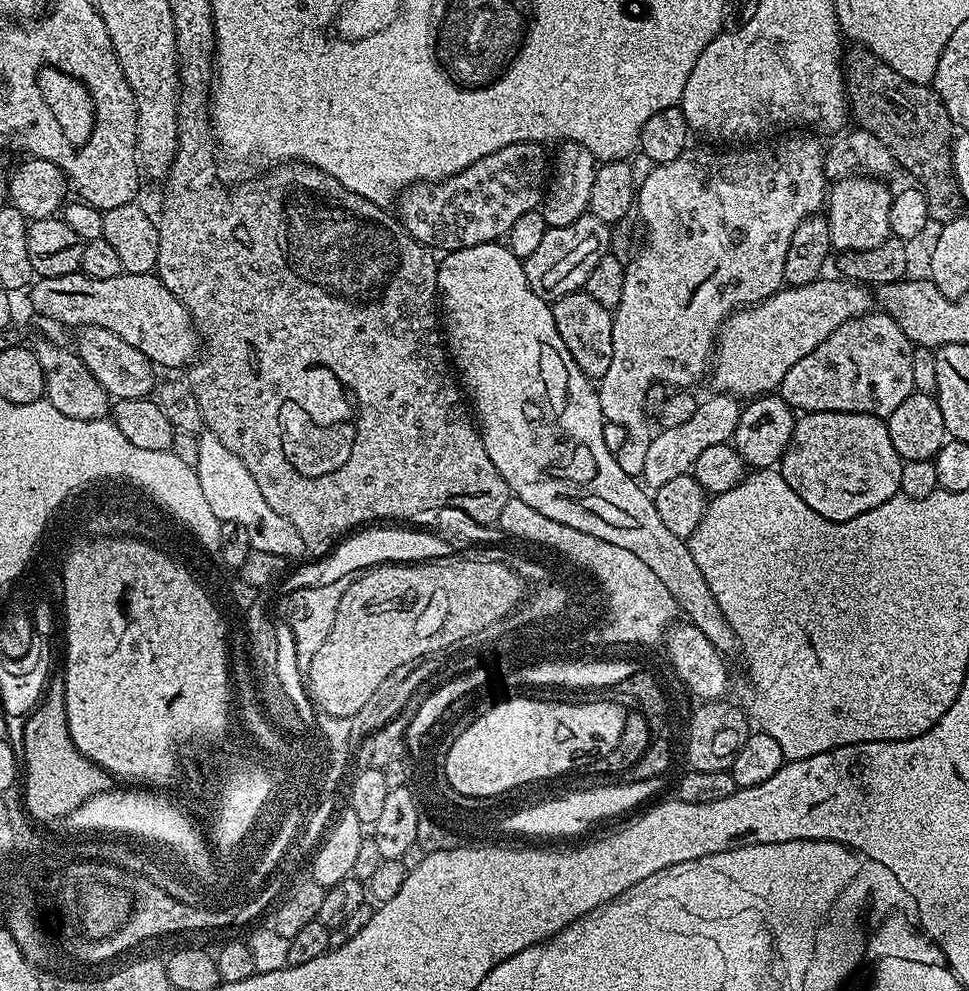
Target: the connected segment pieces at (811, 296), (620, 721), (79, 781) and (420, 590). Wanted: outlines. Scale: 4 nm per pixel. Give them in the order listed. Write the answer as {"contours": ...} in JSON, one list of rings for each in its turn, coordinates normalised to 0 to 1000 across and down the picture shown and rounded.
{"contours":[[[[847,281],[836,285],[832,289],[806,290],[798,299],[792,299],[782,307],[774,307],[756,314],[743,331],[743,338],[739,341],[737,358],[733,364],[733,383],[740,397],[754,398],[761,402],[779,402],[789,398],[797,398],[804,393],[807,381],[811,381],[811,373],[824,365],[824,361],[832,361],[836,353],[840,353],[865,329],[886,319],[895,319],[902,311],[902,299],[893,288],[880,287],[878,283],[862,281],[853,283]]],[[[542,700],[529,702],[533,702],[529,706],[520,706],[496,718],[484,735],[473,741],[469,753],[464,753],[462,760],[457,763],[456,783],[469,797],[481,803],[510,803],[527,795],[540,796],[541,791],[548,787],[566,787],[569,783],[578,783],[588,778],[598,767],[606,763],[626,763],[630,757],[634,757],[634,753],[638,753],[638,745],[642,745],[646,714],[634,707],[591,710],[585,705],[550,706]]],[[[80,753],[72,755],[70,763],[72,765],[31,765],[31,781],[23,781],[23,795],[25,791],[25,811],[35,826],[65,828],[67,823],[85,813],[85,809],[117,794],[118,784],[86,763]]],[[[409,568],[393,569],[392,572],[386,572],[383,581],[377,582],[370,589],[363,592],[362,596],[359,596],[359,600],[356,601],[354,609],[351,612],[350,623],[347,626],[347,634],[343,637],[343,643],[338,645],[337,650],[334,650],[334,653],[330,655],[329,661],[326,661],[325,666],[323,666],[321,691],[317,694],[317,699],[322,709],[331,719],[336,721],[362,725],[369,720],[374,712],[377,712],[378,708],[385,703],[385,695],[388,694],[388,690],[396,682],[400,684],[402,680],[407,679],[405,674],[409,673],[409,670],[416,669],[416,667],[422,666],[422,663],[431,662],[434,659],[440,661],[441,655],[449,654],[453,659],[455,656],[460,656],[465,650],[474,651],[479,648],[480,639],[487,638],[487,635],[495,634],[495,631],[503,630],[505,626],[511,625],[511,621],[515,617],[523,617],[523,614],[527,613],[536,598],[537,588],[533,581],[525,574],[512,572],[512,570],[505,572],[505,569],[473,569],[461,570],[459,573],[434,573],[431,568]]]]}

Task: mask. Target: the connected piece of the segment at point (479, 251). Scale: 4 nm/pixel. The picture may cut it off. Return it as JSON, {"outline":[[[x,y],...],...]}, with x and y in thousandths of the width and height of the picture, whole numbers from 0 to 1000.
{"outline":[[[516,244],[485,248],[472,254],[463,254],[453,263],[450,289],[452,303],[456,308],[456,331],[460,336],[460,351],[464,356],[465,366],[473,376],[474,386],[489,413],[489,424],[498,439],[502,458],[506,458],[506,466],[510,466],[514,478],[518,478],[518,482],[523,486],[525,497],[535,502],[535,504],[539,504],[551,515],[555,515],[557,519],[572,524],[573,527],[578,527],[604,539],[612,540],[615,544],[634,548],[645,555],[650,555],[655,562],[663,563],[667,570],[671,571],[671,574],[675,575],[676,579],[679,579],[679,583],[687,589],[687,594],[691,595],[691,599],[698,604],[701,617],[705,621],[706,618],[710,621],[707,622],[709,629],[720,632],[720,636],[724,636],[724,640],[729,640],[729,644],[733,644],[733,648],[742,658],[754,660],[756,657],[759,659],[762,654],[762,647],[757,636],[749,628],[741,609],[737,607],[737,601],[733,599],[733,593],[729,591],[729,585],[724,583],[724,577],[720,575],[720,569],[716,567],[716,561],[712,559],[707,542],[695,539],[683,528],[683,523],[679,523],[676,504],[667,495],[666,489],[657,486],[650,478],[646,478],[646,474],[642,474],[642,470],[638,470],[635,456],[625,452],[622,442],[625,419],[623,419],[622,410],[619,409],[621,401],[613,391],[612,384],[608,383],[605,377],[601,377],[601,373],[596,373],[596,365],[592,365],[592,361],[588,361],[588,353],[584,353],[584,345],[580,345],[580,340],[576,338],[576,329],[572,329],[570,307],[559,302],[555,297],[551,297],[551,293],[547,293],[547,285],[543,285],[541,264],[536,262],[525,250]]]}

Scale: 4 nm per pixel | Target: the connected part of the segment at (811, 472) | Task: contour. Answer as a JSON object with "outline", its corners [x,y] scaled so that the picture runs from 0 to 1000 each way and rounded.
{"outline":[[[831,416],[821,425],[803,474],[836,515],[853,525],[873,527],[927,499],[932,469],[909,421],[893,416]]]}

